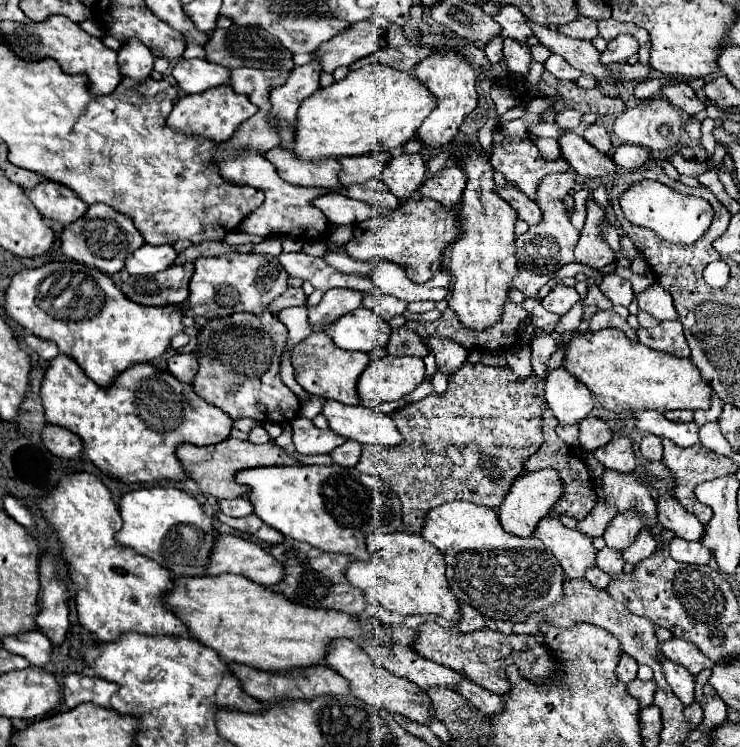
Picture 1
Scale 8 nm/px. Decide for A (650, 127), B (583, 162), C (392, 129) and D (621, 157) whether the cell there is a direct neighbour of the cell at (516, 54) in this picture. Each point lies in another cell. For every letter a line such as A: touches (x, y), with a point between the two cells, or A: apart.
A: apart
B: apart
C: apart
D: apart

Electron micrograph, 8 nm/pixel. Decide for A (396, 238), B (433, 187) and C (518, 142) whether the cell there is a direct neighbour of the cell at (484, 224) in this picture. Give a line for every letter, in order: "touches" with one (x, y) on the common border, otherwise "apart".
A: touches (457, 240)
B: touches (465, 184)
C: touches (491, 165)

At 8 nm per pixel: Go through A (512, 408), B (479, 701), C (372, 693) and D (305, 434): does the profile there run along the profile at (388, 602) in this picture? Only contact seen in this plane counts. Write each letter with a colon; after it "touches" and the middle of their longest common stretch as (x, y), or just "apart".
A: touches (412, 533)
B: apart
C: apart
D: apart

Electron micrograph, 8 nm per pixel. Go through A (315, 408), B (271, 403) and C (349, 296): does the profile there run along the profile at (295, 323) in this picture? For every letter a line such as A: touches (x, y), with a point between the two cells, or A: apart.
A: apart
B: touches (284, 325)
C: touches (308, 321)

